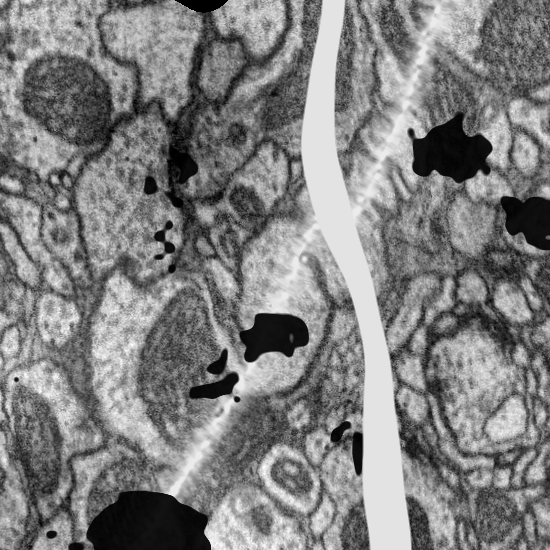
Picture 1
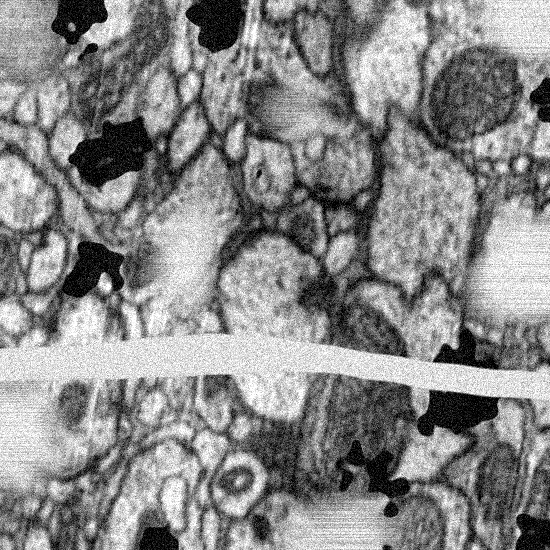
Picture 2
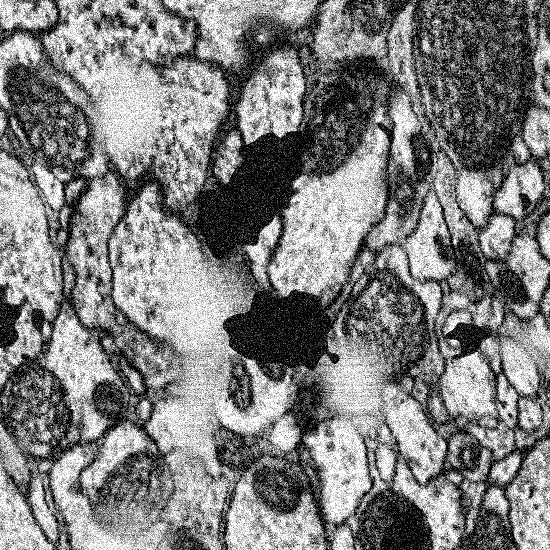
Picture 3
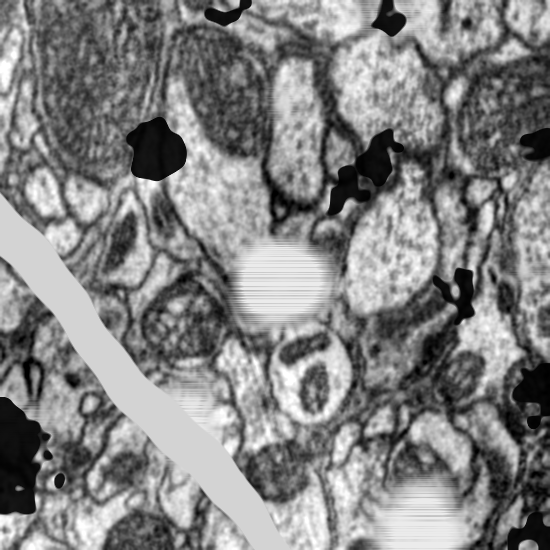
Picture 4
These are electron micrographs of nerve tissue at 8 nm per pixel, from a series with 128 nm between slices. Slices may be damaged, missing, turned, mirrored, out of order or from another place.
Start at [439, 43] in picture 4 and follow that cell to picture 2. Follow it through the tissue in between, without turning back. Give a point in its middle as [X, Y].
[483, 92]

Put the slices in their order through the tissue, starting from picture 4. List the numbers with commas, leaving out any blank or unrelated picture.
4, 3, 1, 2

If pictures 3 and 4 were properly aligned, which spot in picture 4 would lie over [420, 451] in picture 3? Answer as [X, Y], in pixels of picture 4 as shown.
[115, 463]

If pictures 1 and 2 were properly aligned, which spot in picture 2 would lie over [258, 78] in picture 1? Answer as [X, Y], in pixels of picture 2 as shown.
[281, 71]

